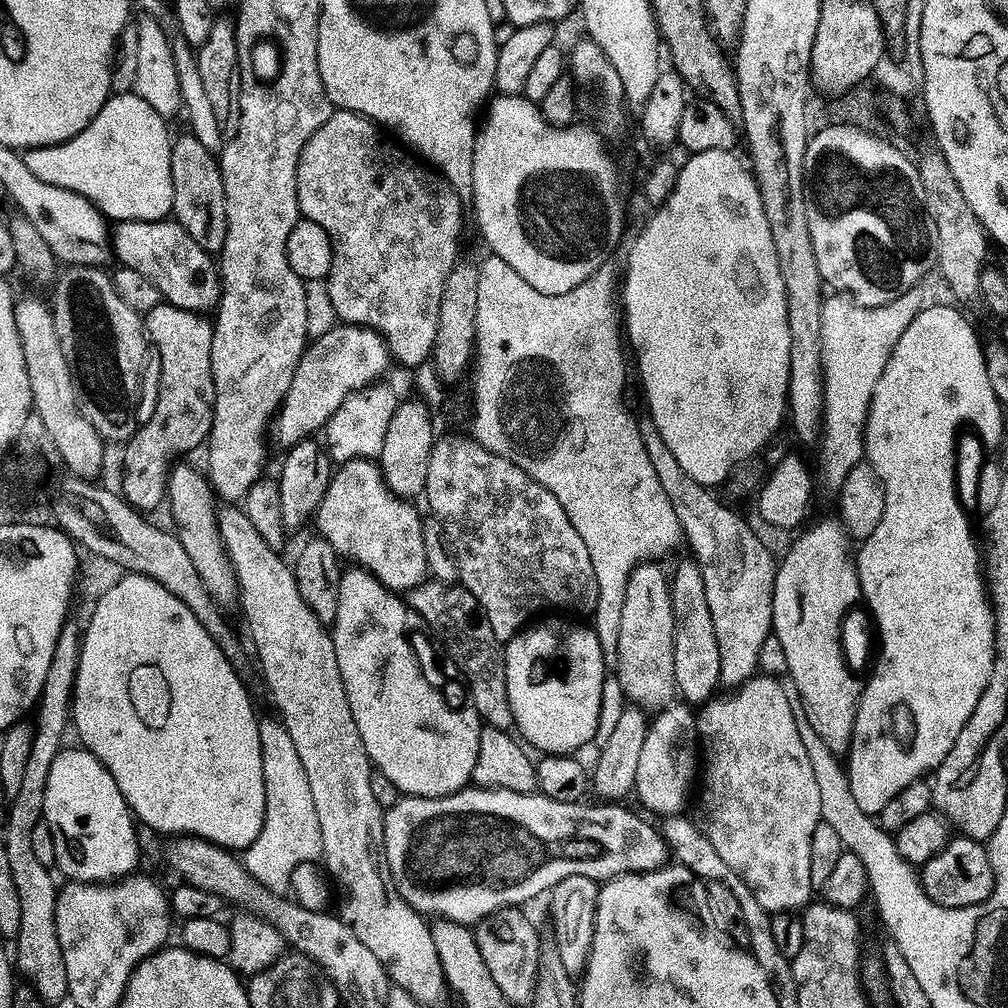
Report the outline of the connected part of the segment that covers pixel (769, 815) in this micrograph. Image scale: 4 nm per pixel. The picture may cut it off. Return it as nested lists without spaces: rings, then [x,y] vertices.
[[[756,674],[738,688],[744,696],[736,696],[723,704],[719,698],[712,698],[699,709],[696,718],[698,744],[702,749],[702,780],[704,789],[700,792],[700,820],[698,827],[701,834],[718,850],[718,858],[726,862],[728,871],[740,879],[741,885],[758,898],[758,906],[762,906],[769,914],[777,912],[796,912],[803,909],[813,899],[814,889],[810,882],[810,838],[814,834],[814,826],[821,824],[820,799],[818,798],[818,782],[814,782],[814,766],[810,766],[810,758],[806,758],[806,746],[802,746],[802,738],[798,734],[798,726],[794,722],[794,714],[790,702],[784,697],[783,683],[777,677]]]

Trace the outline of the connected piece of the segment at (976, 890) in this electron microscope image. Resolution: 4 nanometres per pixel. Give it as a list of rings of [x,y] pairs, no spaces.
[[[957,835],[949,839],[947,846],[938,855],[930,858],[919,869],[920,884],[929,901],[937,909],[965,908],[986,902],[994,890],[994,870],[983,843],[969,836]]]

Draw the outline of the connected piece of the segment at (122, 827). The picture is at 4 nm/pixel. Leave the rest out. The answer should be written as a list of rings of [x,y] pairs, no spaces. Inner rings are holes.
[[[83,746],[65,747],[50,762],[50,774],[46,778],[46,802],[42,820],[48,824],[53,834],[55,867],[72,882],[82,884],[99,884],[113,878],[123,878],[137,871],[136,863],[140,860],[140,840],[136,837],[137,821],[132,809],[128,807],[126,798],[122,798],[122,790],[118,790],[118,782],[102,766],[102,762],[93,752]]]

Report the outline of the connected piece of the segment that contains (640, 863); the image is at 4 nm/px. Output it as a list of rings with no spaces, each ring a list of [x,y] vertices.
[[[469,786],[459,788],[449,796],[405,796],[401,795],[396,803],[391,805],[383,813],[384,817],[384,857],[388,863],[388,869],[392,874],[392,881],[396,889],[402,894],[402,898],[411,908],[423,914],[425,917],[440,917],[445,920],[453,920],[459,924],[475,925],[476,921],[496,912],[499,908],[511,908],[524,906],[527,900],[540,896],[544,891],[555,889],[558,882],[562,882],[568,876],[585,876],[597,882],[613,880],[616,876],[625,874],[647,874],[663,868],[669,863],[670,849],[664,842],[659,827],[647,824],[636,812],[631,812],[620,802],[596,802],[600,804],[588,804],[589,802],[558,802],[554,798],[545,796],[539,791],[515,792],[509,788],[485,788],[483,786]]]

